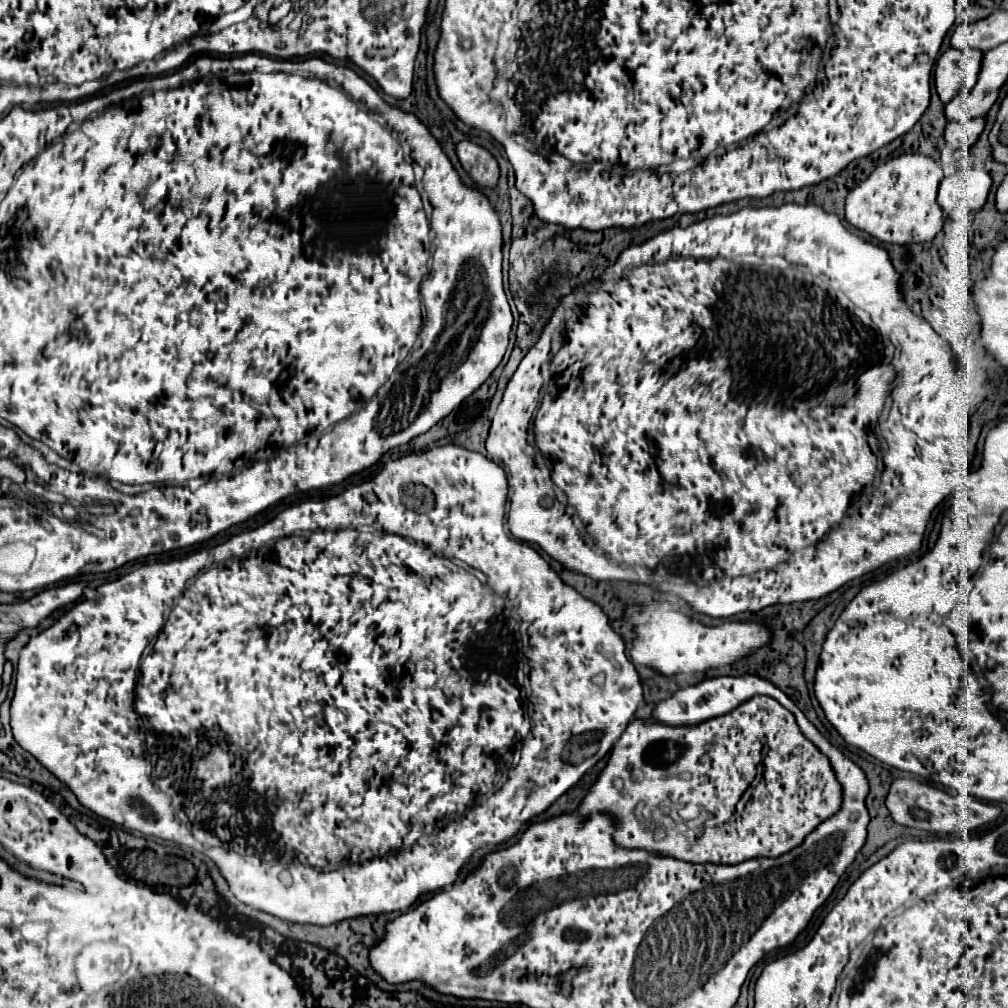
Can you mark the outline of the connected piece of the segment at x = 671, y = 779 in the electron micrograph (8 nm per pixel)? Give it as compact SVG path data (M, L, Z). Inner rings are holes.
M757 695L745 703L741 703L739 707L735 707L735 711L729 711L727 715L719 715L715 719L709 719L707 723L699 723L695 727L667 727L659 721L655 721L653 717L649 719L633 719L625 733L621 735L621 739L615 743L607 765L603 767L603 771L597 775L595 783L587 789L585 797L581 799L579 807L577 807L577 815L587 817L589 813L597 811L597 813L607 813L613 817L613 827L615 827L615 845L625 847L625 849L645 849L651 851L653 855L667 855L679 861L687 861L687 863L715 863L715 865L737 865L741 861L747 859L757 859L757 857L779 857L785 851L791 851L793 847L801 845L805 835L809 835L821 821L825 821L827 817L831 817L833 813L837 813L837 809L841 807L841 787L835 779L835 773L827 761L827 757L823 757L819 753L819 749L815 749L813 743L809 743L803 733L799 731L793 713L789 713L783 705L779 705L775 699L767 697L767 695ZM763 745L767 745L767 755L763 759L763 781L753 789L751 801L747 803L741 819L735 819L729 823L729 819L735 815L735 805L739 801L739 797L743 795L743 791L749 787L749 783L755 777L755 765L761 763L761 749Z

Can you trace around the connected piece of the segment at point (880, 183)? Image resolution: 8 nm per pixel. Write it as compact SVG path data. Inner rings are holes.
M901 155L877 167L863 183L847 195L847 221L883 243L925 243L943 227L943 211L937 207L937 187L943 179L941 167L925 155Z

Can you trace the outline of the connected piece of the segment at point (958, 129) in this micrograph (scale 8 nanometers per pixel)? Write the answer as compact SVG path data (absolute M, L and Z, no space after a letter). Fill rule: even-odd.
M977 117L975 121L969 121L969 123L951 121L951 123L947 123L943 137L945 137L947 147L951 147L951 149L969 149L981 135L983 127L985 127L983 117Z

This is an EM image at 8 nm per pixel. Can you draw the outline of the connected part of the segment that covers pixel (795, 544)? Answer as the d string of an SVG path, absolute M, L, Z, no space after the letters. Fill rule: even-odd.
M785 203L785 205L781 205L781 207L761 207L761 209L753 209L753 207L745 207L745 209L741 209L741 211L737 211L737 213L731 213L731 215L717 215L717 217L711 217L711 219L703 219L703 221L699 221L699 223L695 223L695 225L691 225L691 227L685 227L685 228L683 228L683 227L680 227L680 226L675 226L675 227L673 227L673 229L670 229L670 230L667 230L667 231L664 231L664 232L662 232L662 233L660 233L660 234L658 234L658 235L656 235L656 236L655 236L655 237L653 237L653 238L651 238L651 239L649 239L649 240L647 240L647 241L645 241L645 242L644 242L644 243L642 243L642 244L638 244L638 245L632 245L632 246L631 246L631 247L627 247L627 249L625 249L625 251L623 251L623 253L621 253L621 255L619 255L619 259L617 259L617 261L615 261L615 263L613 263L613 265L611 265L611 267L607 267L607 269L605 269L605 271L607 271L607 281L601 281L601 283L599 283L599 285L597 285L597 289L591 289L591 291L589 291L589 289L579 289L579 291L577 291L577 307L579 307L579 315L577 315L577 321L575 321L575 323L571 323L571 325L567 325L567 327L565 327L565 329L563 329L563 345L561 345L561 349L559 349L559 351L557 351L557 353L555 353L555 355L553 355L553 357L551 357L551 383L553 383L553 385L555 385L555 389L557 389L557 393L555 393L555 395L553 395L553 401L547 401L547 403L543 403L543 405L541 405L541 407L539 407L539 389L541 389L541 385L543 385L543 377L541 377L541 369L543 369L543 367L545 367L545 365L547 365L547 363L549 363L549 335L551 335L551 333L553 333L553 332L554 332L554 331L555 331L555 330L556 330L556 329L557 329L557 327L560 327L560 328L561 328L561 327L563 327L563 326L564 326L564 325L565 325L565 321L564 321L564 320L565 320L565 308L564 308L564 306L563 306L563 305L562 305L562 304L561 304L561 305L559 305L559 306L558 306L558 307L557 307L557 308L556 308L556 309L555 309L555 310L554 310L554 312L553 312L553 315L552 315L552 317L551 317L551 319L550 319L550 320L549 320L549 323L547 323L547 327L545 327L545 329L543 329L543 333L541 333L541 337L539 337L539 341L537 341L537 343L535 343L535 345L533 345L533 347L531 347L531 349L529 349L529 353L527 353L527 355L525 355L525 357L523 357L523 361L521 361L521 363L519 363L519 367L517 367L517 371L515 371L515 373L513 373L513 377L511 377L511 379L509 379L509 383L507 383L507 387L505 387L505 393L503 393L503 399L501 399L501 403L499 403L499 407L497 407L497 411L495 411L495 415L493 415L493 421L491 421L491 427L489 427L489 435L487 435L487 441L485 441L485 449L487 449L487 453L489 453L489 455L491 455L491 457L497 457L497 459L499 459L499 461L503 461L503 463L505 463L505 465L507 465L507 483L509 483L509 489L511 489L511 497L509 497L509 503L511 503L511 505L509 505L509 531L511 531L511 535L513 535L513 537L517 537L517 539L521 539L521 541L527 541L527 543L537 543L537 545L539 545L539 547L541 547L541 549L543 549L543 551L545 551L545 553L547 553L547 555L549 555L549 557L553 557L553 559L555 559L555 561L559 561L559 563L561 563L561 565L563 565L563 567L565 567L565 569L569 569L569 571L573 571L573 573L581 573L581 575L587 575L587 577L591 577L591 579L595 579L595 581L607 581L607 579L611 579L611 581L629 581L629 583L647 583L647 585L653 585L653 587L655 587L655 583L671 583L671 575L683 575L683 579L695 579L695 583L683 583L683 587L671 587L671 595L677 595L677 597L681 597L681 599L683 599L683 601L685 601L685 603L687 603L687 605L689 605L689 607L691 607L691 609L693 609L693 611L697 611L697 613L703 613L703 615L709 615L709 617L731 617L731 615L737 615L737 613L743 613L743 611L753 611L753 613L755 613L755 611L761 611L761 609L765 609L765 607L771 607L771 605L779 605L779 603L781 603L781 605L785 605L785 603L797 603L797 601L809 601L809 599L819 599L819 597L823 597L823 595L829 595L829 593L833 593L833 591L835 591L835 589L839 589L839 587L841 587L841 585L845 585L845 583L849 583L849 581L853 581L853 579L857 579L857 577L861 577L861 575L865 575L865 573L869 573L869 571L875 571L875 569L879 569L879 567L881 567L881 565L885 565L885 563L889 563L889 561L895 561L895 559L901 559L901 557L907 557L907 555L911 555L911 553L915 553L915 551L919 551L919 547L921 547L921 541L923 541L923 533L925 533L925 527L927 527L927 521L929 521L929 517L931 517L931 511L933 511L933 509L935 509L935 507L937 507L937 505L939 505L939 503L941 503L941 501L943 501L943 499L945 499L945 497L949 497L949 495L951 495L951 493L953 493L953 489L955 489L955 487L957 487L957 485L959 485L959 483L961 483L961 481L963 481L963 477L965 477L965 475L967 475L967 459L969 459L969 435L967 435L967 413L969 413L969 411L965 411L965 409L947 409L947 427L943 427L943 413L945 413L945 411L943 411L943 399L923 399L923 379L955 379L955 367L957 367L957 361L955 361L955 355L953 355L953 351L951 351L951 347L949 347L949 343L947 343L947 341L945 341L945 339L943 339L943 337L941 337L941 335L937 335L937 333L935 333L935 331L933 331L933 327L931 327L931 325L929 325L929 321L927 321L927 319L923 319L923 317L919 317L919 315L915 315L915 313L913 313L913 311L911 311L911 309L909 309L909 307L907 307L907 303L905 303L905 299L903 299L903 293L901 293L901 289L899 289L899 279L901 279L901 275L899 275L899 273L897 273L897 271L895 271L895 269L893 269L893 265L891 265L891 259L889 259L889 253L887 253L887 251L885 251L885 249L883 249L883 247L879 247L879 245L873 245L873 243L869 243L869 241L865 241L865 239L861 239L861 237L859 237L859 235L855 235L855 233L851 233L851 231L847 231L847 229L845 229L845 227L843 227L843 223L841 223L841 221L839 221L839 219L837 219L837 215L833 215L833 213L827 213L827 211L823 211L823 207L819 207L819 205L797 205L797 203ZM887 395L891 395L891 401L893 401L893 403L891 403L891 413L889 413L889 417L887 417L887 421L883 421L883 423L881 423L881 437L883 437L883 443L885 443L885 445L887 445L887 453L885 453L885 457L883 457L883 459L885 459L885 465L887 465L887 473L883 473L883 475L881 475L881 483L879 483L879 487L875 487L875 489L871 489L871 487L873 487L873 481L875 481L875 473L877 473L877 451L879 451L879 441L877 441L877 437L875 437L875 429L877 429L877 423L879 423L879 415L881 415L881 411L883 411L883 409L885 409L885 401L887 401ZM533 415L535 415L535 423L533 423L533 443L535 443L535 447L537 447L537 451L541 451L541 453L543 453L543 455L547 455L547 461L549 461L549 465L551 465L551 479L555 479L555 485L557 485L557 487L559 487L559 489L561 489L561 491L563 491L563 493L565 493L565 495L567 495L567 505L569 505L569 507L573 507L573 509L575 509L575 513L577 513L577 515L579 515L579 519L583 519L583 521L585 521L585 523L587 523L587 535L589 535L589 537L591 537L591 539L593 539L593 543L595 543L595 545L597 545L597 547L599 547L599 549L601 549L601 551L599 551L599 549L597 549L597 547L595 547L595 545L593 545L593 543L589 543L589 539L587 539L587 537L585 537L585 535L581 535L581 529L583 529L583 527L581 527L581 525L579 525L579 521L577 521L577 519L573 519L573 515L571 515L571 513L567 513L567 505L565 505L565 497L563 497L563 495L557 495L557 489L555 489L555 485L553 485L553 483L551 483L551 479L549 479L549 477L543 477L543 475L541 475L541 473L539 473L539 471L537 471L537 469L535 469L535 459L533 459L533 455L535 455L535 447L533 447L533 445L531 445L531 441L529 441L529 431L531 431L531 421L533 421Z

